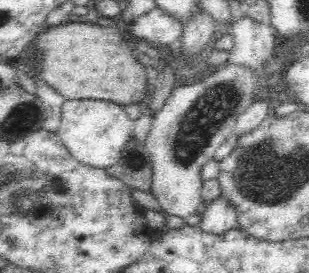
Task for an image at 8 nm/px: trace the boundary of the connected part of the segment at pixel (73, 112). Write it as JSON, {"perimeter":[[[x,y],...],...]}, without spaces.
{"perimeter":[[[65,100],[56,130],[64,146],[82,164],[106,169],[121,158],[121,148],[133,130],[133,121],[122,106],[106,100]]]}

